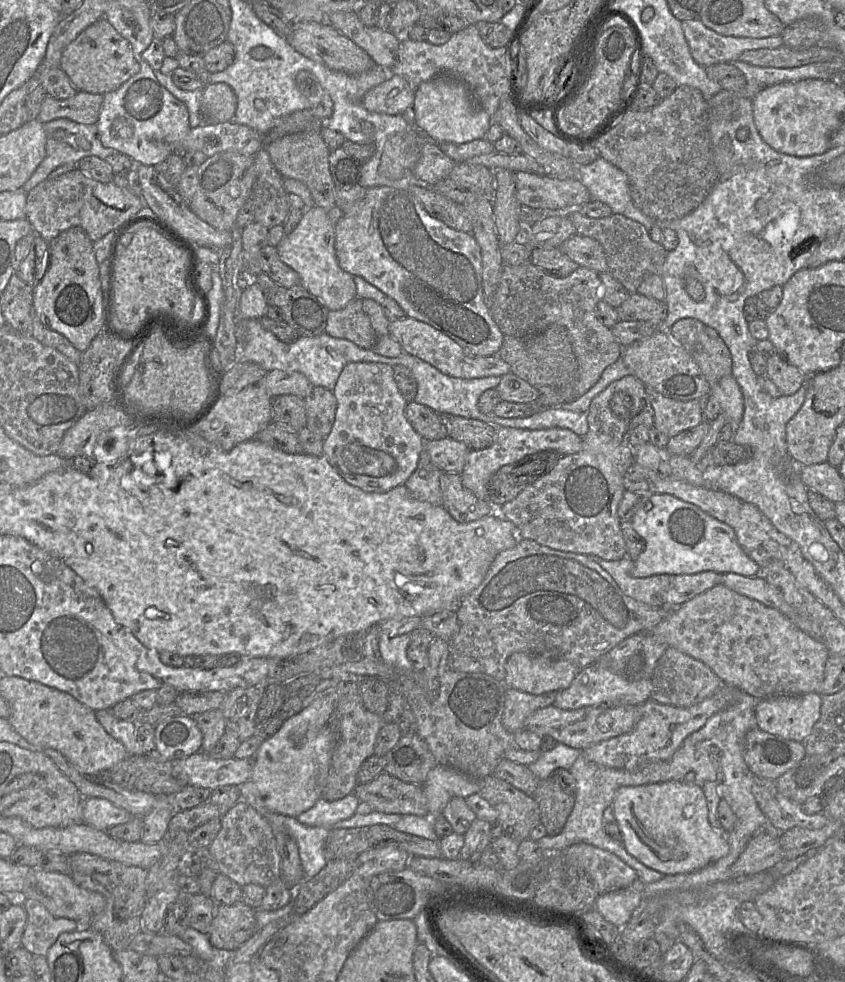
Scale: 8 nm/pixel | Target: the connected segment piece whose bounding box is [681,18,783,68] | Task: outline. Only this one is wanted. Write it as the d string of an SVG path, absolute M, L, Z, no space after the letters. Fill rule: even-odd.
M700 19L681 23L693 59L702 67L739 60L744 51L761 48L778 48L783 45L781 36L747 38L721 35L706 27Z

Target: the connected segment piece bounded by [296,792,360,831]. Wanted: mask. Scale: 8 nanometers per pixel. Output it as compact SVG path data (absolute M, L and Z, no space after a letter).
M354 792L335 801L320 797L309 810L296 818L306 826L325 827L330 831L336 823L352 817L356 813L359 802Z

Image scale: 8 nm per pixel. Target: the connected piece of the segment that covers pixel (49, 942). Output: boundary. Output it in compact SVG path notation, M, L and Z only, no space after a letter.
M35 899L20 900L26 909L27 923L21 946L33 955L46 956L59 935L76 931L80 926L71 919L56 917Z

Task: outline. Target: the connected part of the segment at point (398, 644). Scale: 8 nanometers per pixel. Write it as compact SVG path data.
M380 633L379 651L382 661L401 675L412 675L415 670L407 656L410 644L410 634L390 636Z

